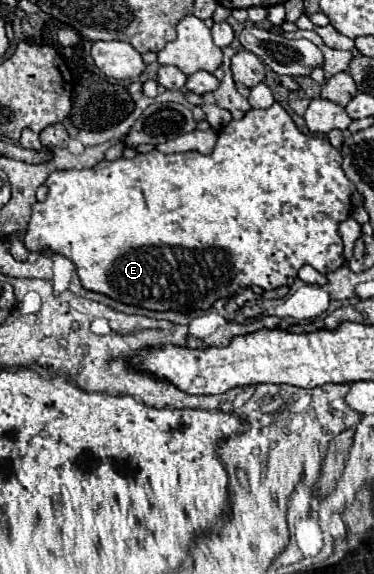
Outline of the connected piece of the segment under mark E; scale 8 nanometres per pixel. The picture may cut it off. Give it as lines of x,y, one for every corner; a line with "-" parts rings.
274,102
266,110
248,110
242,120
228,122
218,132
218,142
212,150
212,154
200,154
200,152
182,152
182,154
162,154
158,150
152,150
148,154
136,154
130,160
118,158
114,162
102,160
94,168
84,170
56,170
50,172
46,178
48,186
48,198
40,204
34,204
32,216
28,222
28,228
24,232
24,246
30,252
54,252
60,256
66,256
74,262
78,278
86,290
100,292
108,298
114,298
122,304
156,310
156,312
168,312
176,310
182,314
198,312
198,310
210,310
212,304
220,298
234,296
240,288
248,286
260,286
264,290
274,290
280,286
292,286
296,280
298,270
304,264
310,264
322,274
334,272
344,264
342,258
342,238
338,234
338,224
348,218
350,214
350,194
356,190
354,184
344,176
342,172
342,156
340,152
324,138
310,136
298,130
290,114

